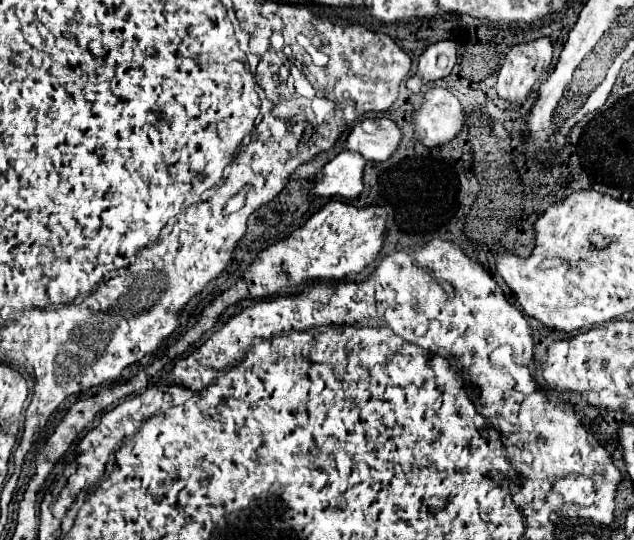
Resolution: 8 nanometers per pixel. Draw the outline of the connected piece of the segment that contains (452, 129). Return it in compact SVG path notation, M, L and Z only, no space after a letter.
M441 87L425 93L423 105L415 117L415 137L425 147L441 147L457 139L465 127L465 109L461 101Z

